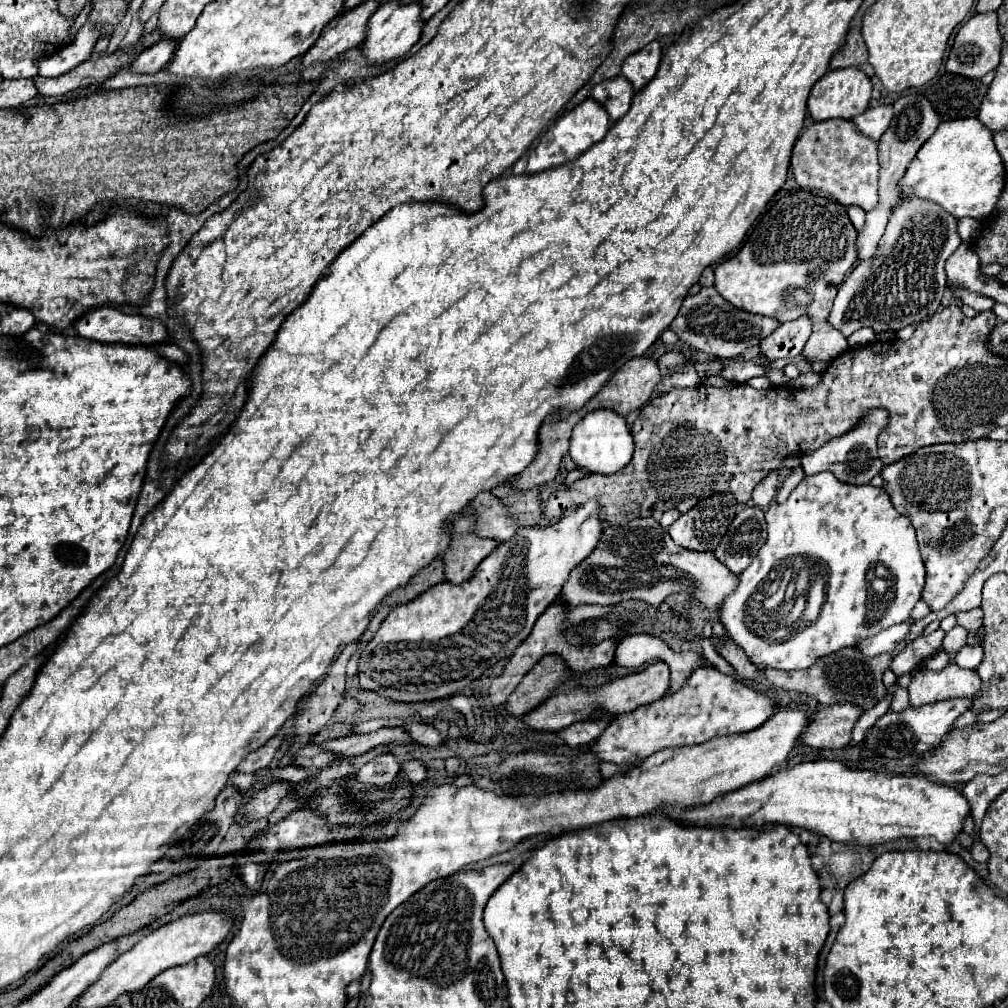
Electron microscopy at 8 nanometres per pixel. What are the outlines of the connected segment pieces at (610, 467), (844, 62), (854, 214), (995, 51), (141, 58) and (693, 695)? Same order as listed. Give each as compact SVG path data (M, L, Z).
M613 411L589 413L587 419L581 419L571 435L571 459L579 469L585 469L587 473L615 473L631 461L631 455L633 437L629 433L629 427L625 419L621 415L615 415Z
M853 27L847 33L845 45L831 57L829 63L831 69L841 69L841 67L859 67L865 75L873 77L873 67L867 63L867 47L861 37L861 27Z
M849 205L849 207L845 207L845 209L847 209L847 215L849 215L853 227L855 227L857 231L861 231L861 227L865 227L865 211L863 211L861 207L853 207L853 205Z
M977 13L959 29L947 59L947 71L969 79L981 79L985 73L993 71L999 65L999 55L1001 55L1001 35L997 13L983 13L983 15Z
M167 39L159 41L155 45L147 47L145 51L137 53L137 59L133 59L133 63L127 69L135 75L141 75L141 73L155 75L169 63L173 49L175 49L175 41L167 41Z
M701 667L673 697L659 699L657 703L639 707L625 715L617 715L597 739L593 753L597 753L601 761L611 761L617 765L633 763L637 759L647 759L665 747L699 745L721 735L753 731L771 717L775 707L777 701L773 695L763 693L739 679L731 679L713 667Z

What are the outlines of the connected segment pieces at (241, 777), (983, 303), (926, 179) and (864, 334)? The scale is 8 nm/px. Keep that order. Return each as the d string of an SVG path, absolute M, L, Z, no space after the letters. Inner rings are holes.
M237 773L237 775L233 775L233 779L229 781L229 785L237 785L237 787L241 787L243 791L247 791L253 783L255 783L257 779L255 779L255 775L245 775L245 773Z
M965 293L961 295L961 301L969 307L973 307L975 311L991 311L995 307L995 301L983 295L975 295L975 293Z
M967 117L949 119L937 127L935 135L931 135L921 145L921 151L917 151L917 159L909 163L897 189L901 191L901 199L917 197L937 203L955 219L985 219L993 211L1003 185L1005 171L993 143L993 135L979 119Z
M863 327L859 331L855 331L851 337L849 337L849 345L851 347L861 347L861 345L867 345L875 339L875 331L869 329L869 327Z

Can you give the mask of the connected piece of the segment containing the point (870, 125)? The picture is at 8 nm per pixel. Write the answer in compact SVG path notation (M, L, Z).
M879 105L879 107L871 107L865 113L857 115L853 119L853 123L871 139L881 139L881 135L885 133L885 127L889 127L893 119L893 107L891 105Z

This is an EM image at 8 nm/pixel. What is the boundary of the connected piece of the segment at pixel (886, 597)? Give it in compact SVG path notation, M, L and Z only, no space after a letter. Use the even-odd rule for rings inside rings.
M831 471L805 475L785 503L773 503L767 509L765 519L769 533L767 541L753 563L741 573L737 591L725 599L719 613L727 635L735 639L757 669L805 669L821 655L829 655L843 647L855 647L861 639L869 639L879 631L909 619L911 609L921 599L925 587L925 563L917 545L915 527L895 511L883 487L841 483ZM877 565L887 567L887 575L877 575ZM815 581L825 585L825 601L821 605L821 615L813 623L807 623L801 615L791 613L795 603L809 595Z

